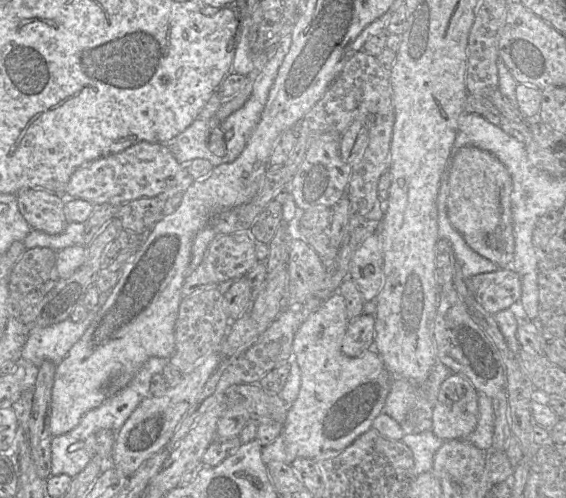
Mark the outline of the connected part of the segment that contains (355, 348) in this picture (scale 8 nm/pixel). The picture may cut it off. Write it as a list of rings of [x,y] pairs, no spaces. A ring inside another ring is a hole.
[[[362,313],[348,320],[341,351],[348,357],[361,356],[374,342],[375,316]]]

